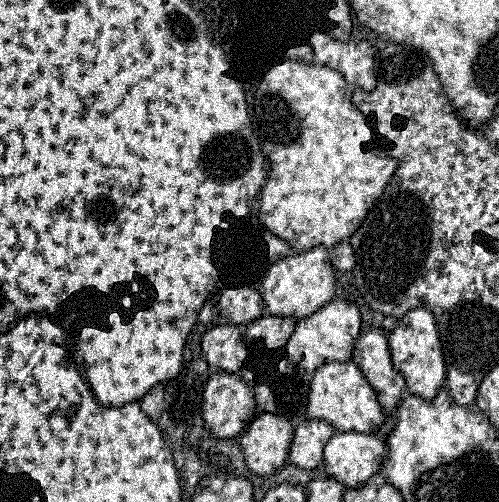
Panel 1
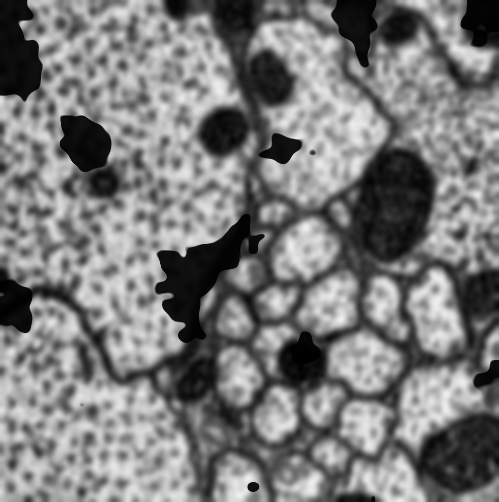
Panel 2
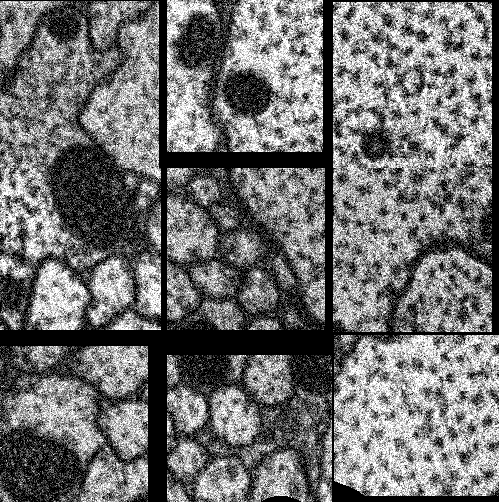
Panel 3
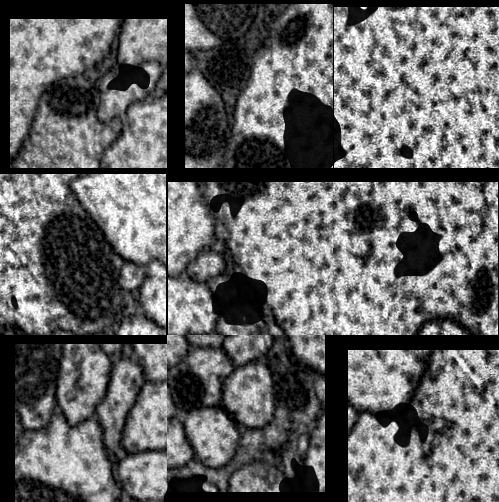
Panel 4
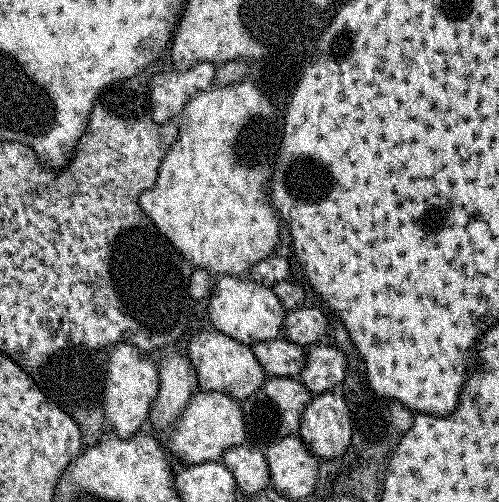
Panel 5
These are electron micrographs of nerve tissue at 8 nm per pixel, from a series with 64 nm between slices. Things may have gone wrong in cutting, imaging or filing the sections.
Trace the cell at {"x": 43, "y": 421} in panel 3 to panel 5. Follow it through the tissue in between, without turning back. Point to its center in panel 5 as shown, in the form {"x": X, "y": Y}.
{"x": 113, "y": 498}

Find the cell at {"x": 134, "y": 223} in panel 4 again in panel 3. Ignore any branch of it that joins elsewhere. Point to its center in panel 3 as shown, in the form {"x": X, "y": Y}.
{"x": 153, "y": 117}

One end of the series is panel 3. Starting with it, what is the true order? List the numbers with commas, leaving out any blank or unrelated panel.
3, 2, 5, 1, 4

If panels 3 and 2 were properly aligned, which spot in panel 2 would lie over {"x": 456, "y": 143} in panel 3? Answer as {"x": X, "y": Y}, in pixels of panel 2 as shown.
{"x": 22, "y": 188}

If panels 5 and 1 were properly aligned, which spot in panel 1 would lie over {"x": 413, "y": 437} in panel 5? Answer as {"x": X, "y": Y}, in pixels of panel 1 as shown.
{"x": 142, "y": 424}

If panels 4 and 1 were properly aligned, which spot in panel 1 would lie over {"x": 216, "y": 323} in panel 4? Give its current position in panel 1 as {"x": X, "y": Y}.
{"x": 263, "y": 304}

